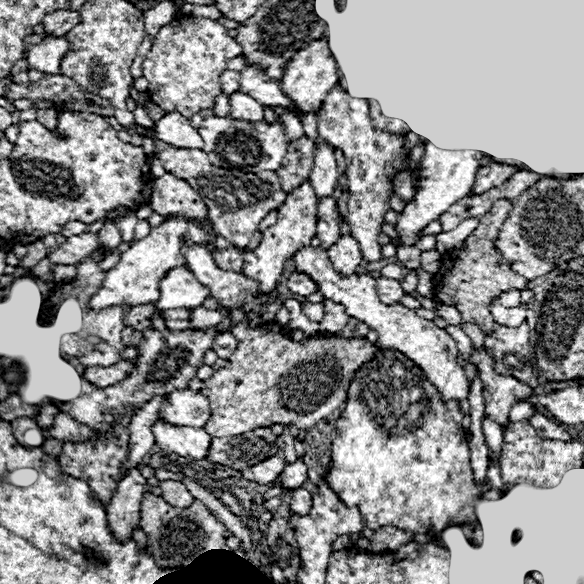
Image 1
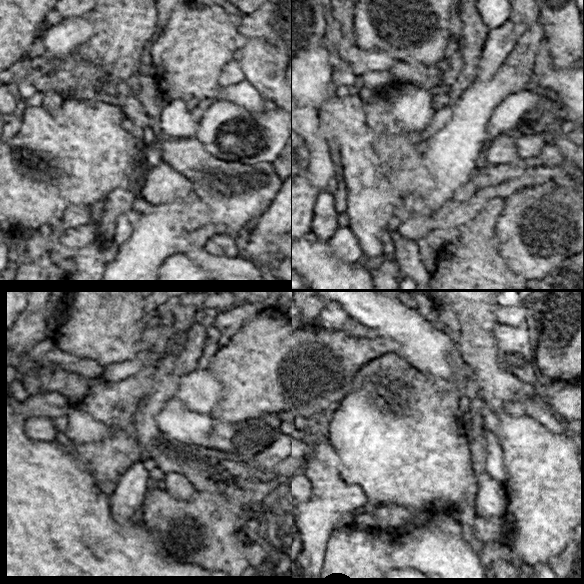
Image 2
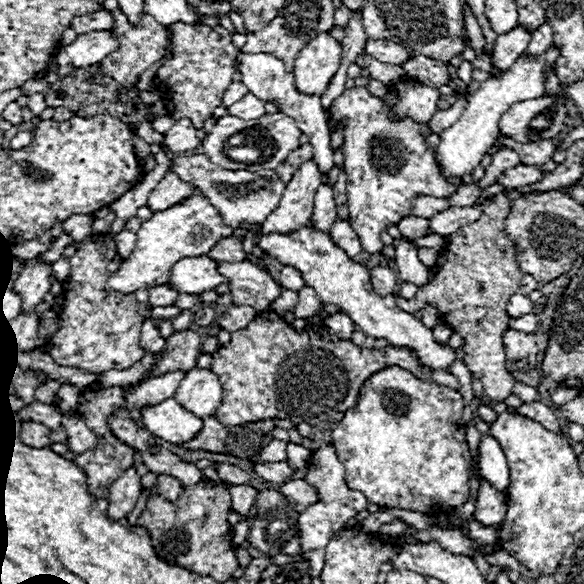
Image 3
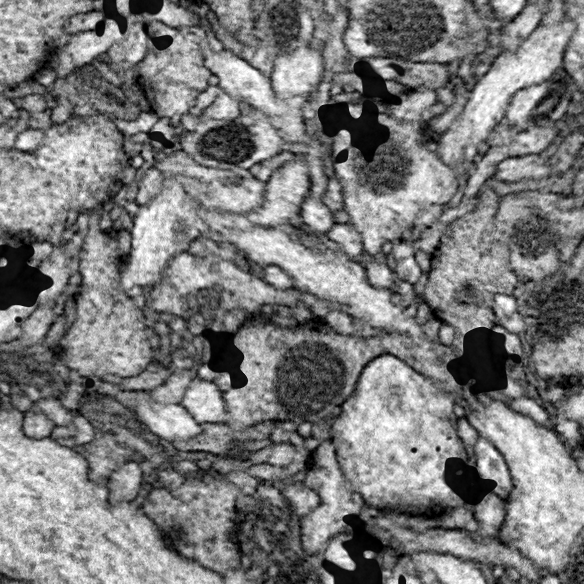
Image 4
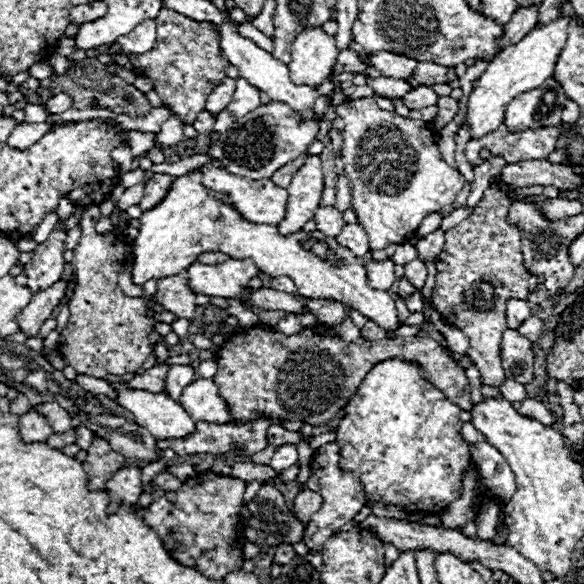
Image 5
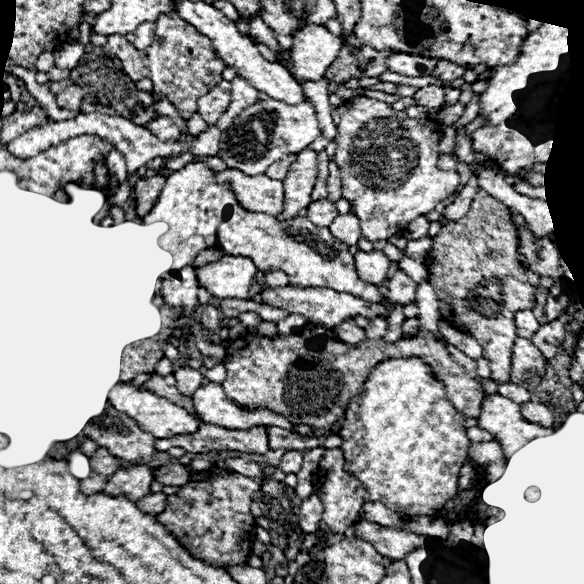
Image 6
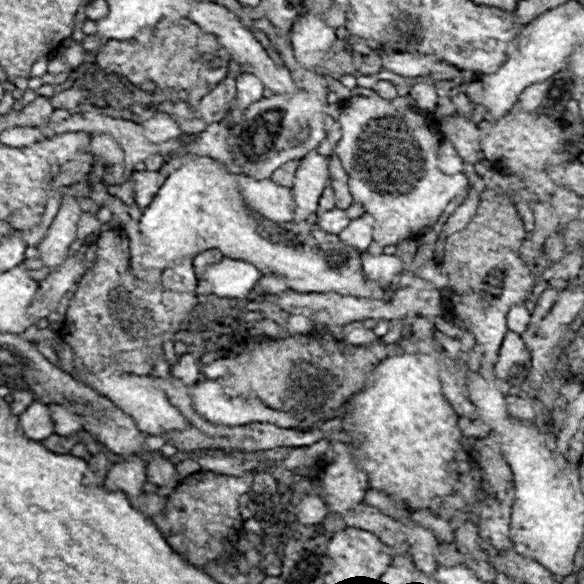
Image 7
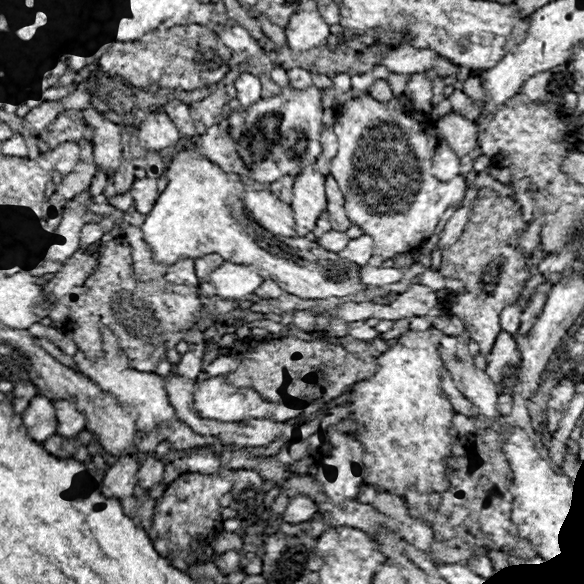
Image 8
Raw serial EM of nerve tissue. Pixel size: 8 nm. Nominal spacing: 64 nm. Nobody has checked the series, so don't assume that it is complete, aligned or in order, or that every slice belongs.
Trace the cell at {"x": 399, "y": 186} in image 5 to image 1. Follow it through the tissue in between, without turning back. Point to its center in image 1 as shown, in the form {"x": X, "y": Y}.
{"x": 373, "y": 160}

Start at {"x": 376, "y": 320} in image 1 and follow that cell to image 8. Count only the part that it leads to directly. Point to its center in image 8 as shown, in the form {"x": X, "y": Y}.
{"x": 203, "y": 211}

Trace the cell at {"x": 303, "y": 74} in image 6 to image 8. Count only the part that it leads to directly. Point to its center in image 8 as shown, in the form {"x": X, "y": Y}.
{"x": 305, "y": 28}

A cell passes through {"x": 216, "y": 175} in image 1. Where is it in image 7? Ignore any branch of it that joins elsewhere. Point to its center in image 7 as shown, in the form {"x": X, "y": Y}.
{"x": 274, "y": 203}

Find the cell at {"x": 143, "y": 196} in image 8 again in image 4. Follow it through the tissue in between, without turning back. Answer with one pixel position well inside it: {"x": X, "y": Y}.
{"x": 152, "y": 184}

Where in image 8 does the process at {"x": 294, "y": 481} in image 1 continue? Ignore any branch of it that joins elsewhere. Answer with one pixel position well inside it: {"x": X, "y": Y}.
{"x": 195, "y": 463}

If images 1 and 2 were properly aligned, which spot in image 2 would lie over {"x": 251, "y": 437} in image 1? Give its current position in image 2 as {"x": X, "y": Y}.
{"x": 256, "y": 421}

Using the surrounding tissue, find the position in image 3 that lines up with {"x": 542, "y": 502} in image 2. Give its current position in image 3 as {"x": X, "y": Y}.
{"x": 541, "y": 508}

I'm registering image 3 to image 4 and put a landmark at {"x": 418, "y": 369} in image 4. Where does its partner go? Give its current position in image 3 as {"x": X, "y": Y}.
{"x": 426, "y": 379}

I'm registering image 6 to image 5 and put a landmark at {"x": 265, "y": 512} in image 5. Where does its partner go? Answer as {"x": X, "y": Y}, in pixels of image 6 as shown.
{"x": 273, "y": 511}

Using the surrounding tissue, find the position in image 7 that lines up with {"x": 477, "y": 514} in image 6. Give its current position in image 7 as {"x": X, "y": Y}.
{"x": 480, "y": 514}

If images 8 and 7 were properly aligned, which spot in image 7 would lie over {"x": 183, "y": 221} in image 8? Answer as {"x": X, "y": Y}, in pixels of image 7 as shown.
{"x": 183, "y": 215}

